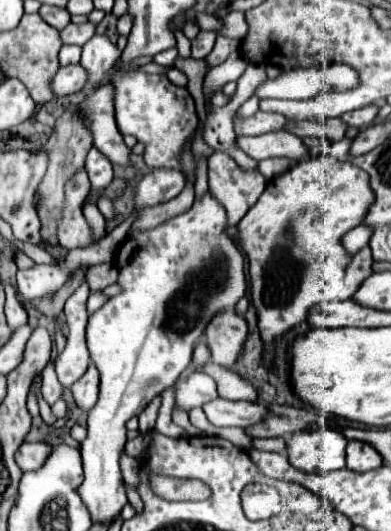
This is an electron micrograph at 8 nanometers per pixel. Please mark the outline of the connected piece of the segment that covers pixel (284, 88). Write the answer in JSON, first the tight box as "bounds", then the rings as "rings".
{"bounds":[254,64,358,100],"rings":[[[332,64],[328,68],[312,66],[306,70],[282,72],[274,80],[262,82],[254,96],[276,96],[306,100],[316,96],[320,90],[348,90],[358,84],[358,74],[344,64]]]}

